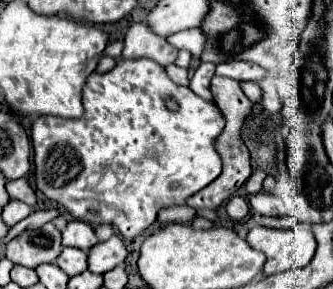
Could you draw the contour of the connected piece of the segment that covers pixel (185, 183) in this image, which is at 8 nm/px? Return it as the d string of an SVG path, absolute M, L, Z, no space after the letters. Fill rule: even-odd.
M119 58L115 68L105 72L105 74L99 74L99 72L93 72L89 78L87 78L87 84L83 88L83 104L85 104L85 114L77 120L65 120L65 118L57 118L57 116L39 116L33 126L31 126L31 144L33 144L33 162L35 162L35 182L37 182L37 190L41 190L49 200L55 200L59 206L63 206L71 216L79 218L79 220L85 220L85 222L91 222L93 226L99 226L99 224L111 224L119 230L119 234L127 240L133 240L137 238L145 228L149 228L155 218L157 218L157 212L161 208L169 208L169 206L181 206L185 204L185 200L189 196L193 196L195 192L199 192L201 188L205 188L207 184L211 184L219 174L221 174L221 158L219 154L215 152L213 148L213 140L217 138L217 134L223 130L225 126L225 116L221 114L221 110L213 104L213 102L205 102L201 96L193 94L193 90L189 90L187 86L179 86L179 84L173 84L165 72L163 66L157 66L157 62L151 62L151 58L135 58L135 60L127 60L127 58ZM163 94L171 94L177 102L179 102L179 110L177 112L171 112L165 108L163 104ZM81 200L93 200L97 204L103 204L109 208L109 214L103 214L103 212L95 212L89 210L85 212L85 208L67 208L69 202L81 202Z

